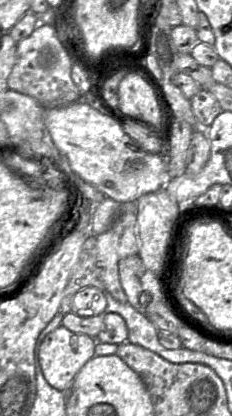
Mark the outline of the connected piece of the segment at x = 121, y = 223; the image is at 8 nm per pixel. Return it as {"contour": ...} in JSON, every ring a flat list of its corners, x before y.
{"contour":[[122,211,112,226,96,236,97,267,105,292,121,303,127,296,119,278,119,262,138,255,137,212]]}

